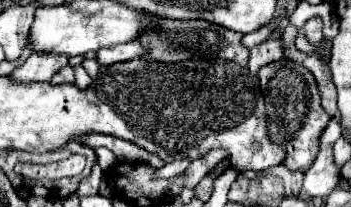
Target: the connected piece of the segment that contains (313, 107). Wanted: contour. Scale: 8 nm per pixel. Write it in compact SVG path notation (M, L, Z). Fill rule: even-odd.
M277 60L259 70L261 92L265 96L267 108L267 132L271 142L279 144L287 156L283 160L285 168L291 172L307 172L319 154L319 138L329 124L331 116L321 106L321 92L315 76L301 64L293 60Z

